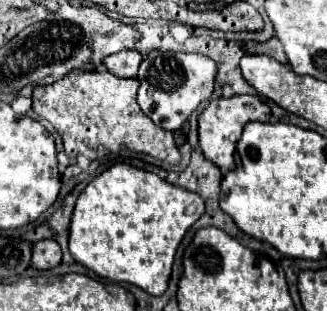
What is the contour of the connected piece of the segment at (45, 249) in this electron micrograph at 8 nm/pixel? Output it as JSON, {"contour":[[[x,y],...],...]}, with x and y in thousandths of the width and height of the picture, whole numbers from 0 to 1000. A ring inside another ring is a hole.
{"contour":[[[122,772],[98,797],[98,855],[116,868],[153,868],[190,842],[190,804],[171,772]]]}

